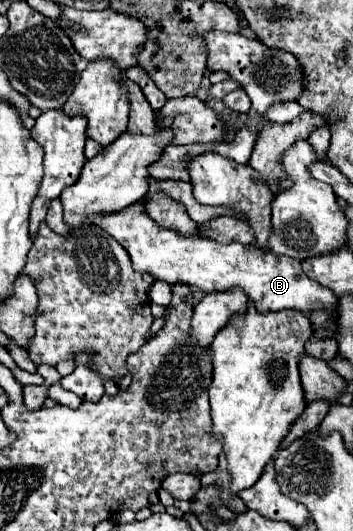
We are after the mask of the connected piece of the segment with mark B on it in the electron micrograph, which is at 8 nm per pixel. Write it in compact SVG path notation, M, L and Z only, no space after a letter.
M142 202L112 214L92 214L90 222L108 232L126 248L136 272L148 272L158 280L166 280L168 284L182 282L204 292L242 288L260 312L284 308L312 312L330 308L336 302L332 290L312 282L304 274L298 260L274 254L270 250L260 250L256 246L244 246L240 242L220 244L202 234L202 226L198 226L194 236L182 236L174 230L158 226L142 208Z

